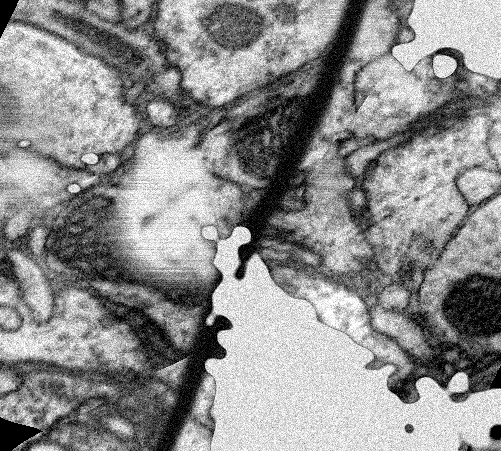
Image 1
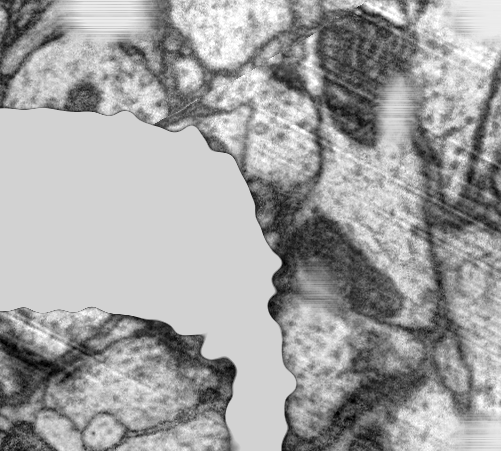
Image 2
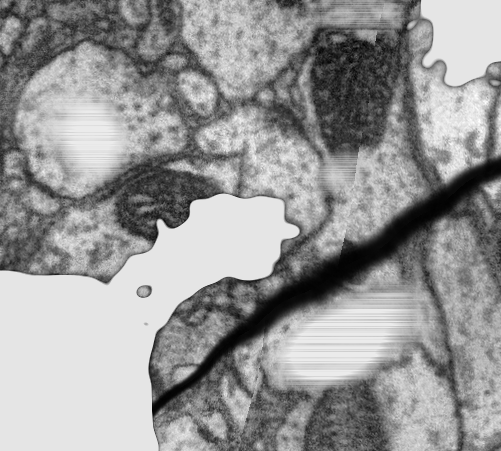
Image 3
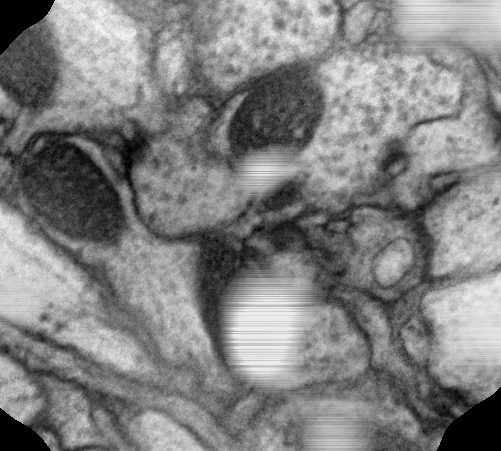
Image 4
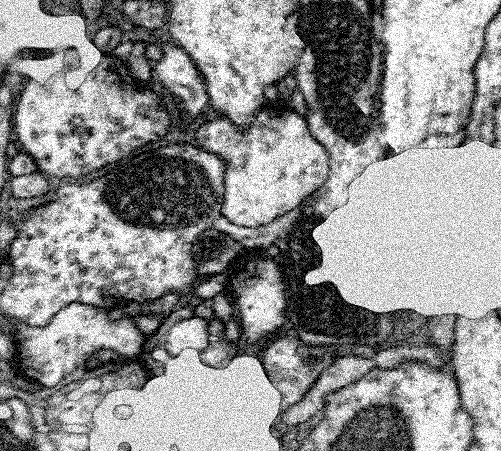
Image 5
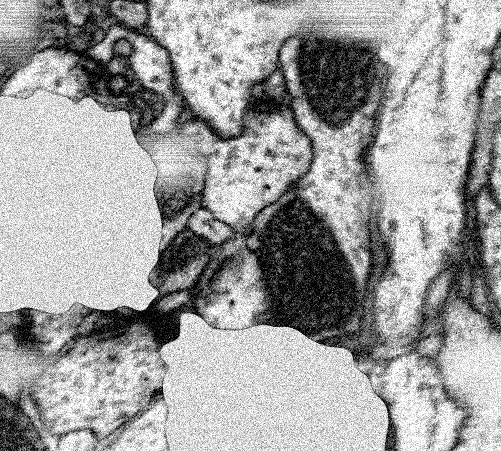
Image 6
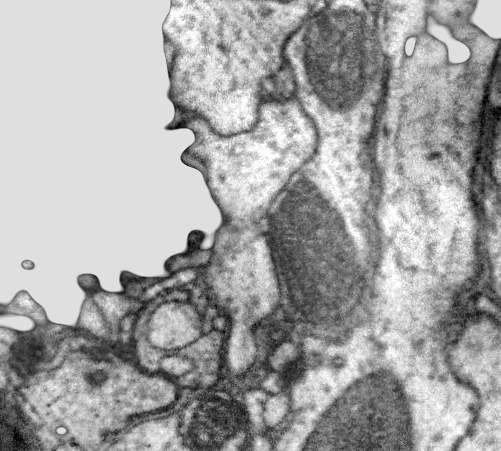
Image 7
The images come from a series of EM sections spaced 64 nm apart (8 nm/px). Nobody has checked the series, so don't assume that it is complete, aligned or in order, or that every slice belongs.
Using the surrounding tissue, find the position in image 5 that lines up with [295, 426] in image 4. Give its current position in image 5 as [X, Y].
[381, 407]

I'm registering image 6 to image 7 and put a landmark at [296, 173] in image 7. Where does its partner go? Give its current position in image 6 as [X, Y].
[289, 182]

